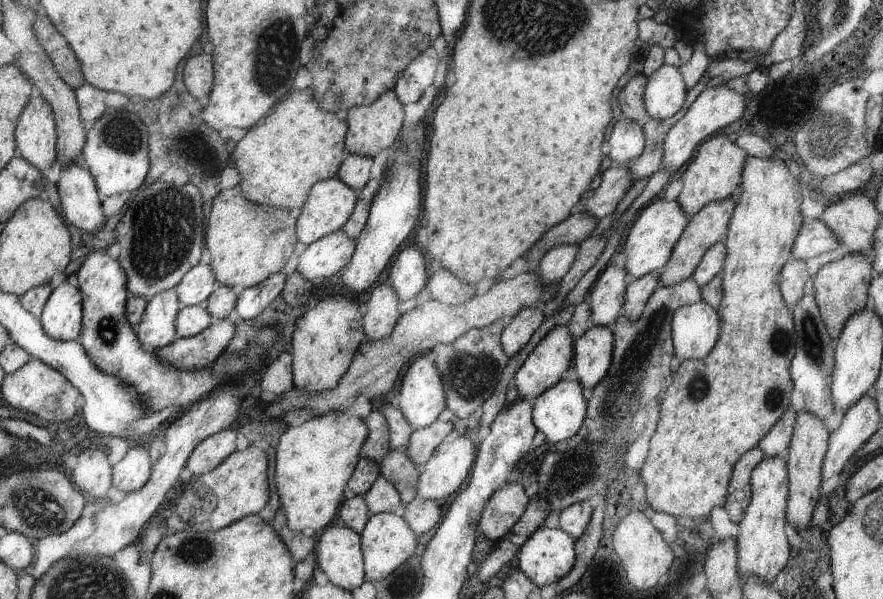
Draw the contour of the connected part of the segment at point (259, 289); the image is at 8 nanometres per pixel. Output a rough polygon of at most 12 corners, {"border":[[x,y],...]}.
{"border":[[277,273],[252,288],[240,289],[236,314],[256,318],[283,292]]}

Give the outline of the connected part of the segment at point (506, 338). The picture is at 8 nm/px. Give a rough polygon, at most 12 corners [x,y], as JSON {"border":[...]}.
{"border":[[523,308],[504,327],[508,356],[528,344],[546,317],[543,309]]}

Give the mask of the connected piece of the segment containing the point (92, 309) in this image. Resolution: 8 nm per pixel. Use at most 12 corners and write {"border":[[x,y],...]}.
{"border":[[106,249],[75,273],[78,342],[147,402],[185,411],[260,376],[270,330],[242,353],[228,318],[149,352],[127,316],[129,278]]}

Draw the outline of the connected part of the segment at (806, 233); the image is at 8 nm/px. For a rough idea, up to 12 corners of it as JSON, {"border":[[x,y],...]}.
{"border":[[807,218],[793,258],[808,260],[840,246],[820,219]]}

